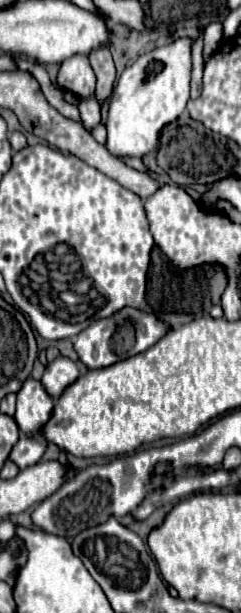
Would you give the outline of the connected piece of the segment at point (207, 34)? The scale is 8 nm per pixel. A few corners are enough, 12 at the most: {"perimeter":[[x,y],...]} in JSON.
{"perimeter":[[216,20],[204,32],[203,60],[207,63],[223,37]]}

